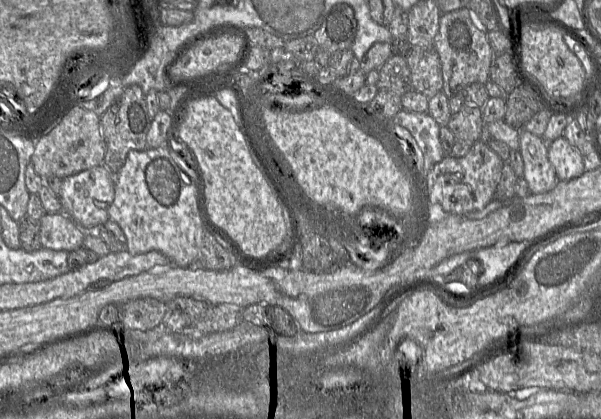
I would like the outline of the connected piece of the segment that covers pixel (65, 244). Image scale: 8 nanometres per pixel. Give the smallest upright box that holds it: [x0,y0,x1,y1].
[39,211,84,251]

